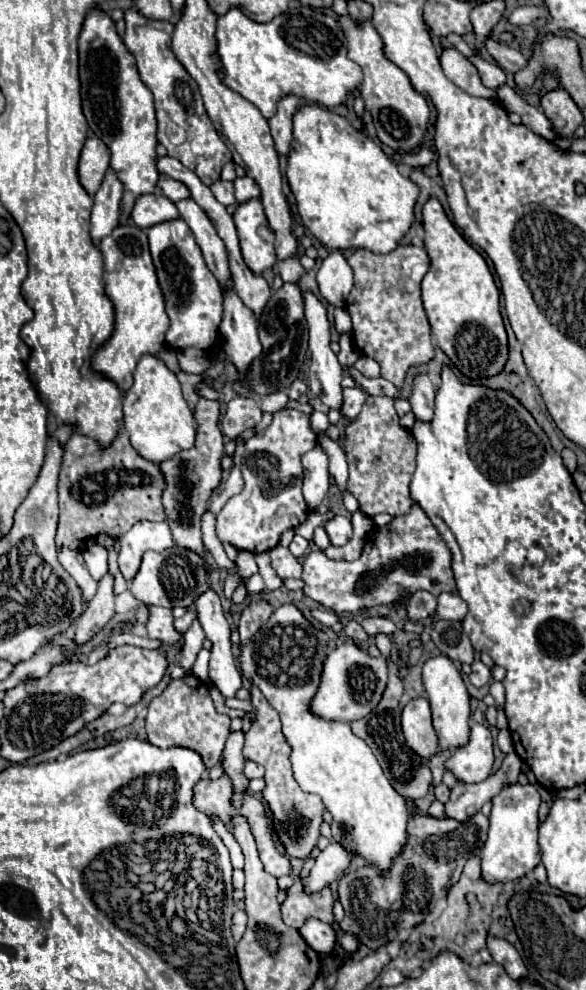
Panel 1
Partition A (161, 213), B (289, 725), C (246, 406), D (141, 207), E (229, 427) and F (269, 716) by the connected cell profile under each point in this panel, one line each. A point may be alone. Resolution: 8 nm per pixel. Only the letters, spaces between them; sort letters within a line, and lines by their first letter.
A D
B
C E
F

